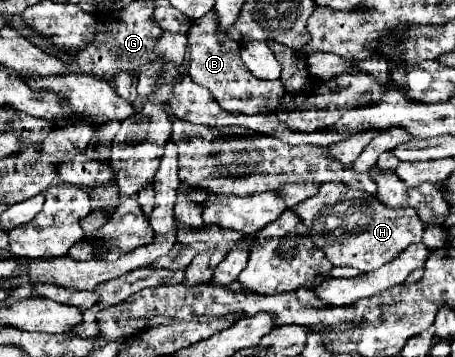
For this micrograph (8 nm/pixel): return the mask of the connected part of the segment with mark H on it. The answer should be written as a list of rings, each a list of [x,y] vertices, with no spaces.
[[[324,183],[312,199],[290,207],[290,211],[296,213],[308,227],[312,243],[326,253],[332,265],[356,267],[362,273],[368,273],[396,259],[408,245],[422,241],[424,225],[416,211],[408,207],[390,209],[376,199],[370,205],[360,207],[354,207],[352,201],[350,187],[344,187],[342,183]]]

